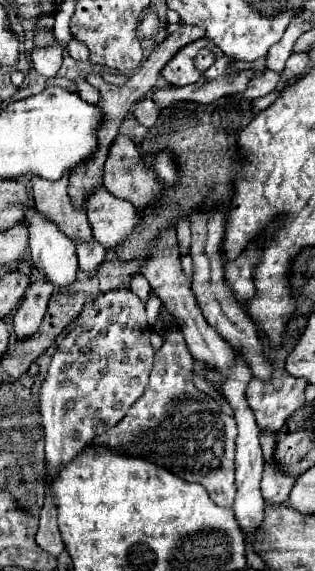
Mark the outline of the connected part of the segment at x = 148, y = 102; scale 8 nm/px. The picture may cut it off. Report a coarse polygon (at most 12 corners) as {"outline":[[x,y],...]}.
{"outline":[[152,98],[134,104],[134,116],[146,130],[154,126],[160,110]]}

